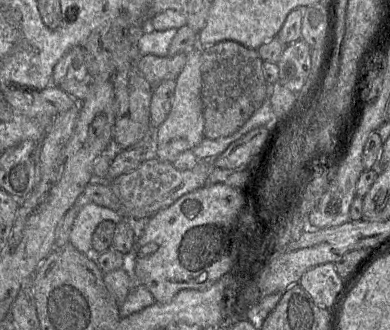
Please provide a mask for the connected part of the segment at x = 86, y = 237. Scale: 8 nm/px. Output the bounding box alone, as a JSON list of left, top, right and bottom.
[70,202,123,257]

